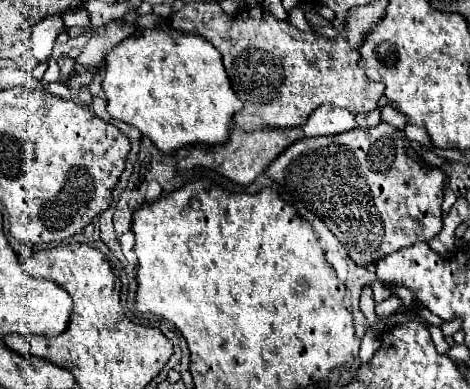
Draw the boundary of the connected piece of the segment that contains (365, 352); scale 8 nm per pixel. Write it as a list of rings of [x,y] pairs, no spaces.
[[[368,331],[362,340],[359,350],[359,358],[362,363],[368,362],[380,345],[381,341],[377,339],[377,334],[372,331]]]

